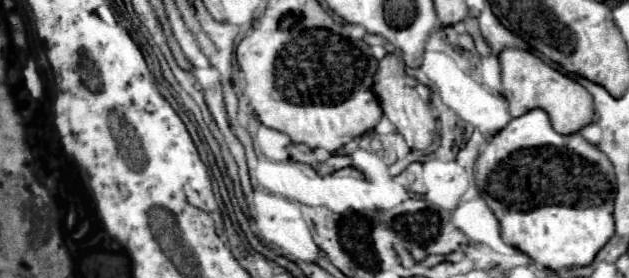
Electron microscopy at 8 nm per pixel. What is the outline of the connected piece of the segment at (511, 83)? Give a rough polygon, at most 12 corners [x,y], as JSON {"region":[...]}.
{"region":[[515,48],[499,54],[513,118],[533,108],[565,136],[591,124],[577,80]]}

